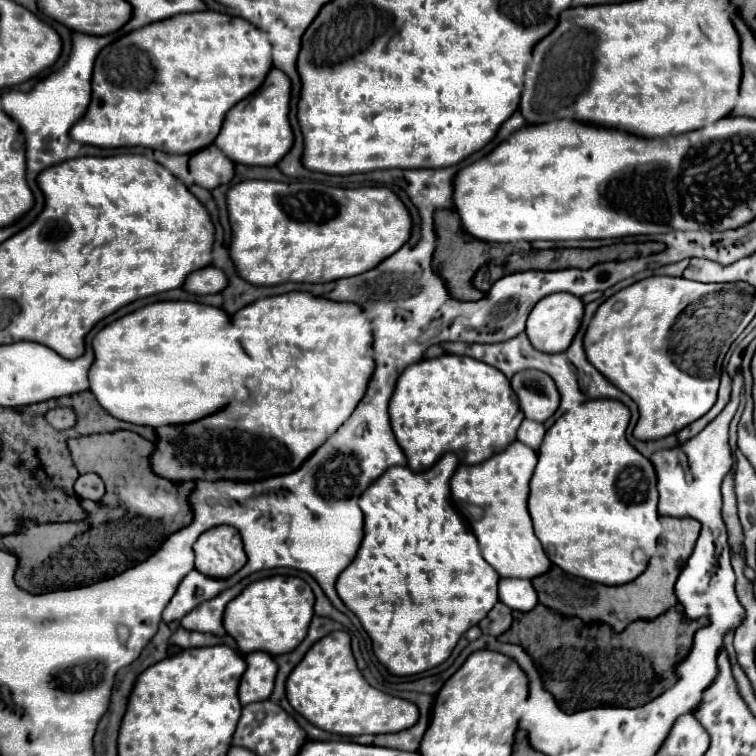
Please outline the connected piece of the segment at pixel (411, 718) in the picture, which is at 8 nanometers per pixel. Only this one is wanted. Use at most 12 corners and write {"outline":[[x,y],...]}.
{"outline":[[350,637],[314,643],[290,705],[338,735],[410,729],[418,707],[368,685]]}

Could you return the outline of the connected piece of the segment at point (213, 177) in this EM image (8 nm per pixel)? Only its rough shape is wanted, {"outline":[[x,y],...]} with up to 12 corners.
{"outline":[[216,145],[190,157],[196,185],[214,189],[232,181],[236,163]]}

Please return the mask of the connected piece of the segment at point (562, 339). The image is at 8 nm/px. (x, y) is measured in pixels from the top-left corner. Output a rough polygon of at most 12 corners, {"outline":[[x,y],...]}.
{"outline":[[540,299],[526,323],[534,349],[564,353],[580,329],[584,301]]}

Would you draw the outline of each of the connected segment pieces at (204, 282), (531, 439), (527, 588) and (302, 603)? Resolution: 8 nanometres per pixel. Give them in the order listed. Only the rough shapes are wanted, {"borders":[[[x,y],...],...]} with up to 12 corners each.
{"borders":[[[218,267],[194,271],[184,289],[196,295],[220,293],[228,279]],[[524,419],[518,441],[536,451],[544,439],[542,423]],[[500,579],[500,601],[532,611],[538,595],[528,579]],[[268,577],[230,601],[242,655],[294,651],[314,617],[300,577]]]}

